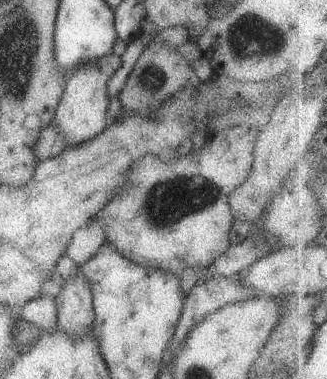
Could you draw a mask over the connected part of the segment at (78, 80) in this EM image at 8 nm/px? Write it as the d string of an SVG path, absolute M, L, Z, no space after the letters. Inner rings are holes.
M114 51L107 57L101 57L97 63L91 65L79 65L75 67L73 75L67 77L66 84L63 85L61 102L56 108L55 129L59 130L59 135L65 141L65 147L79 147L85 141L91 141L95 135L103 132L107 123L107 109L110 104L107 95L107 81L113 77L113 73L123 65L123 59L119 52Z

